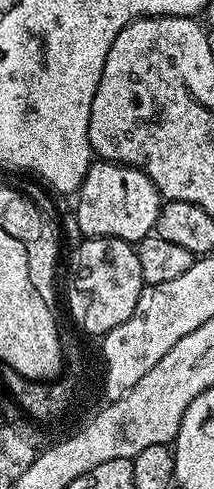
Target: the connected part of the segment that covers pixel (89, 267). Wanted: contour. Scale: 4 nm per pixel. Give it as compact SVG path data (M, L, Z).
M90 236L73 252L73 288L85 301L81 304L81 328L86 336L104 338L115 326L123 326L139 302L146 282L139 270L136 247L128 240Z

